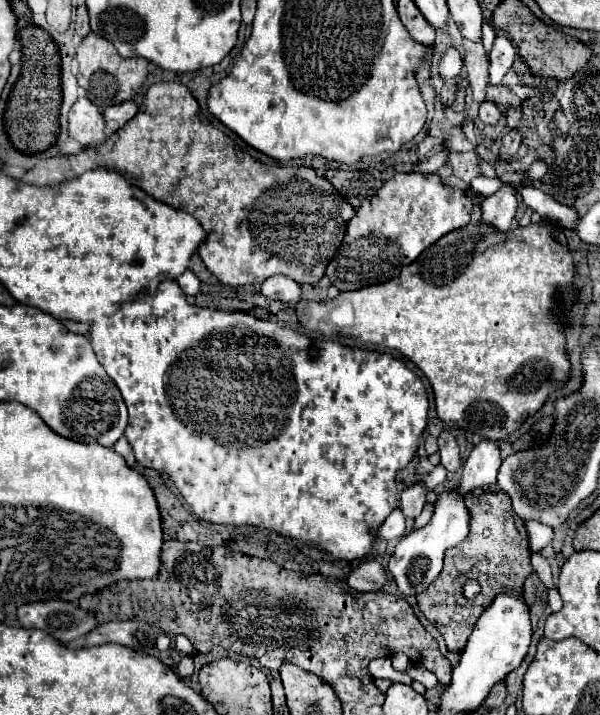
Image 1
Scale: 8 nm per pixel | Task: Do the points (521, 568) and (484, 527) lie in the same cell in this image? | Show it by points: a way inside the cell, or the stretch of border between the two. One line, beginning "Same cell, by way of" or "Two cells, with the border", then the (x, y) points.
Same cell, by way of (510, 560), (494, 523)

